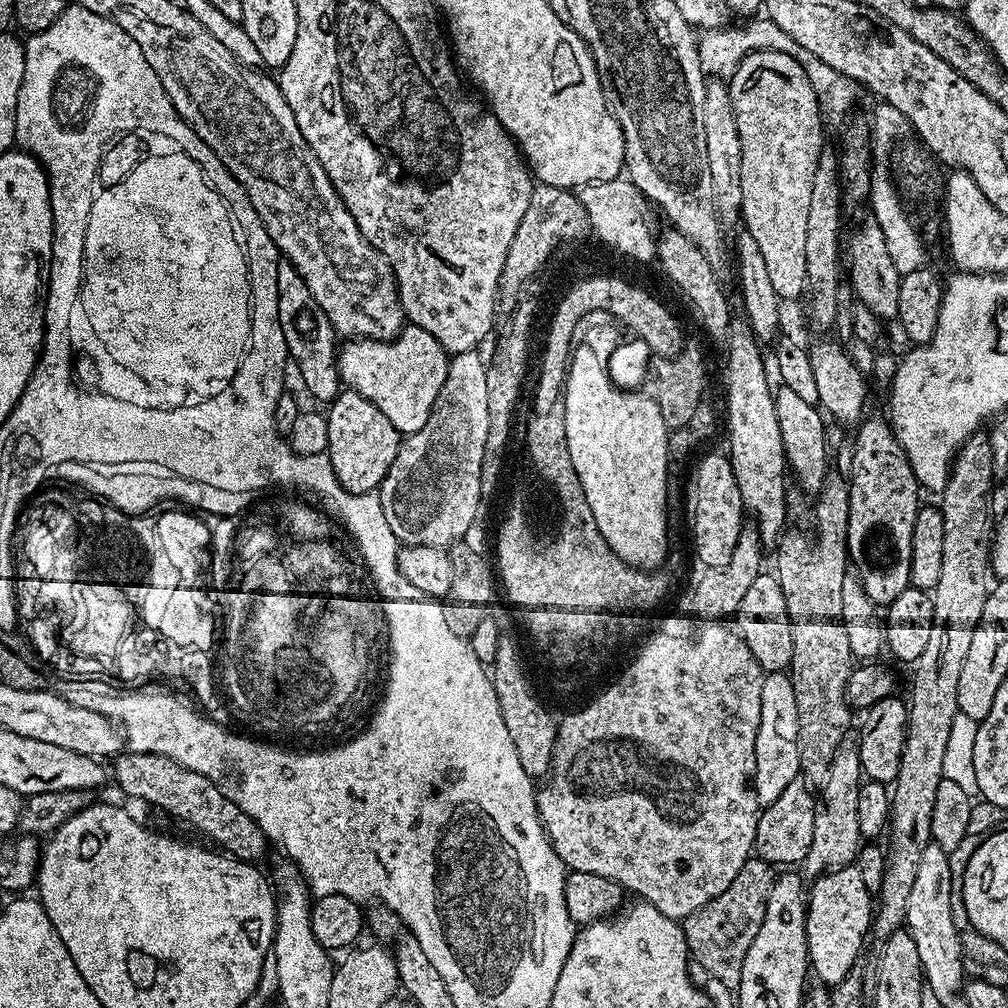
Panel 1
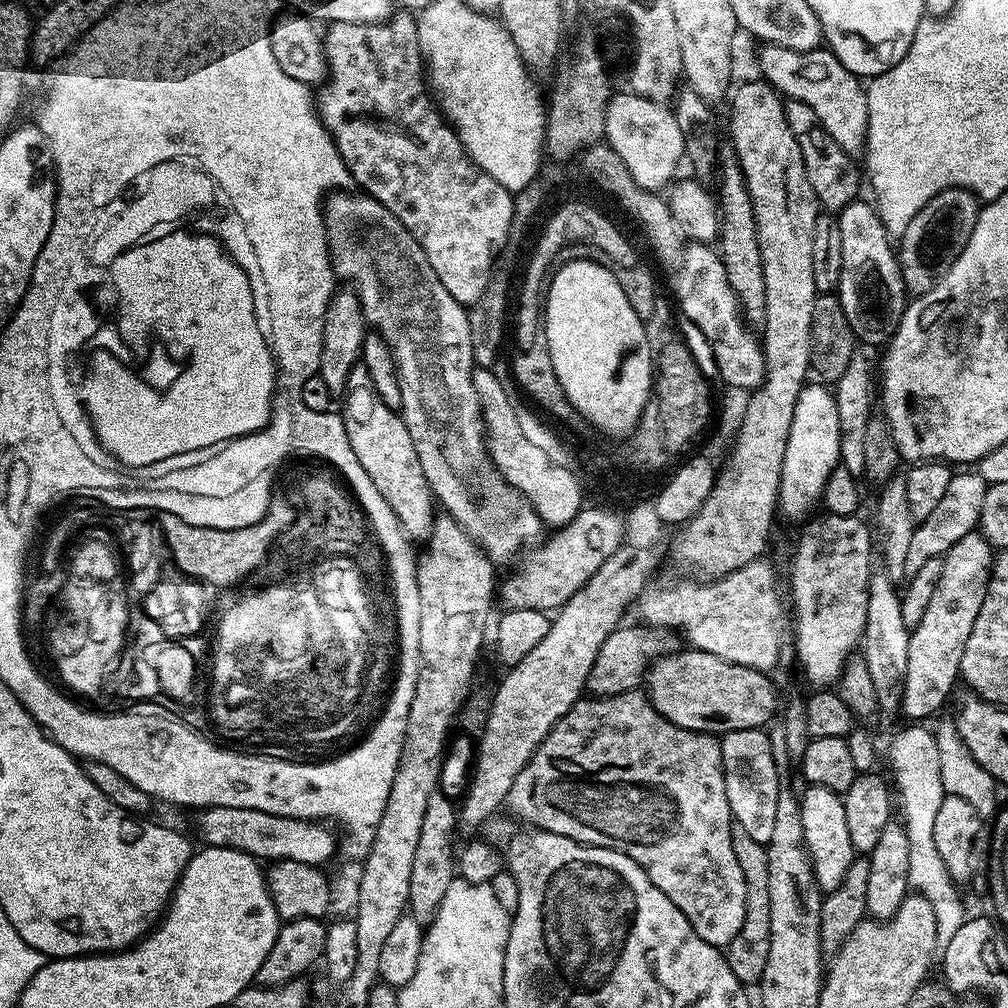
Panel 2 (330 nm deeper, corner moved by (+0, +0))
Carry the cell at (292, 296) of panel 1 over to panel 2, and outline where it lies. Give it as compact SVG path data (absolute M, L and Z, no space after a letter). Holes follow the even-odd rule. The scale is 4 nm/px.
M363 362L350 370L348 387L344 389L342 403L346 438L350 438L350 450L354 450L354 458L362 462L362 470L370 474L370 482L374 482L378 494L386 498L386 506L394 510L398 522L404 528L405 536L427 537L434 519L434 497L426 482L426 474L422 474L422 462L418 462L414 438L410 438L410 430L406 430L403 416L387 408L382 398L378 398L378 390L374 390L370 370Z

